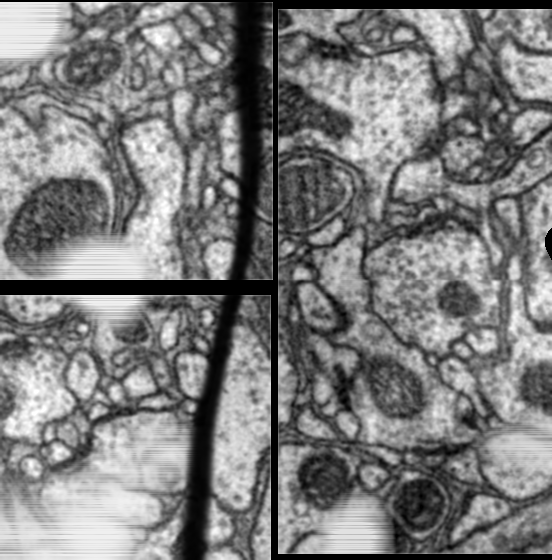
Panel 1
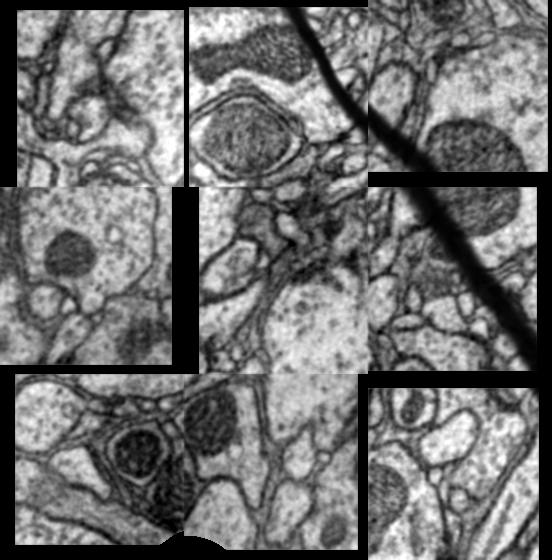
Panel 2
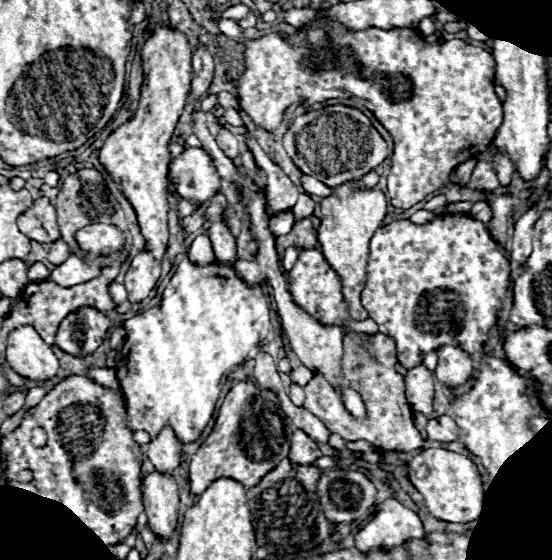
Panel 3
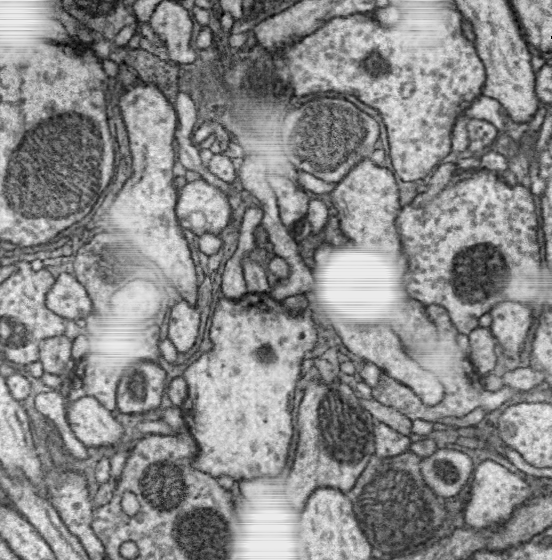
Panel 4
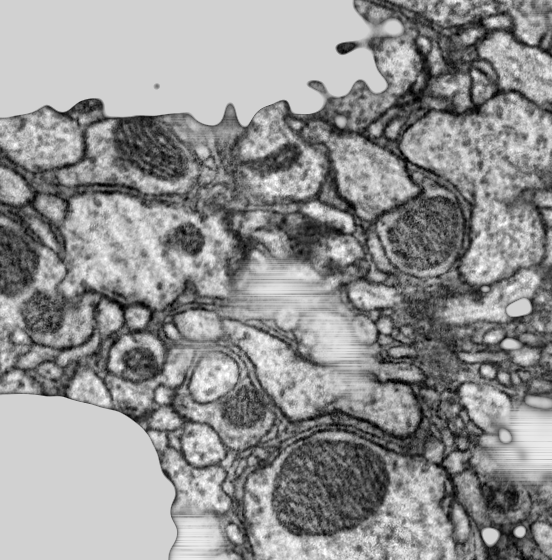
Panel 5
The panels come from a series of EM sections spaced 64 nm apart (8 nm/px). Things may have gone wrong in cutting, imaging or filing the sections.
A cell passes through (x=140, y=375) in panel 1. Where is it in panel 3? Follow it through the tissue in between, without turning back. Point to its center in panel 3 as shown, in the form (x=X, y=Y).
(x=72, y=271)

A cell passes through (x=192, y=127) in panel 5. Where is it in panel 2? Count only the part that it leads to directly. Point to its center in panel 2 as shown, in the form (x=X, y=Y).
(x=220, y=361)

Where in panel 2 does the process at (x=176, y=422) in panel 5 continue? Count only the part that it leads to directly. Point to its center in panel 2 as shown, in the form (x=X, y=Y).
(x=479, y=328)

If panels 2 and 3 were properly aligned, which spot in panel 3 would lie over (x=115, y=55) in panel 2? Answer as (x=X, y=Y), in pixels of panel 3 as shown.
(x=492, y=102)

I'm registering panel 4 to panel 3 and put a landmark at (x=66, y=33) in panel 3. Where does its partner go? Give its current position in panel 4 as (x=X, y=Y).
(x=40, y=111)

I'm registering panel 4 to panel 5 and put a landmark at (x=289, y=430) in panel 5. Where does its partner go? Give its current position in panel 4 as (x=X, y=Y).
(x=104, y=217)

